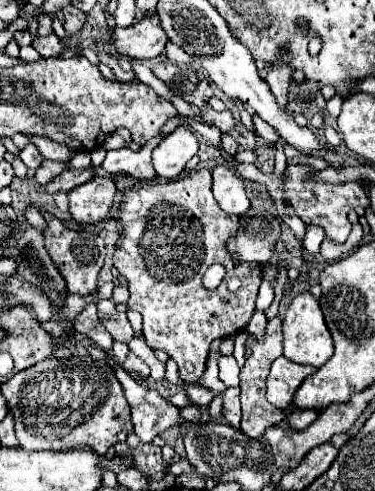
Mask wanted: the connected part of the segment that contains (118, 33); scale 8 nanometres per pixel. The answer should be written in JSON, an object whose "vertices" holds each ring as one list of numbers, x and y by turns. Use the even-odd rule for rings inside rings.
{"vertices":[[144,18,128,28,114,26,110,44,118,54,132,60,152,60,162,54,168,42,162,28,158,28,158,18]]}

